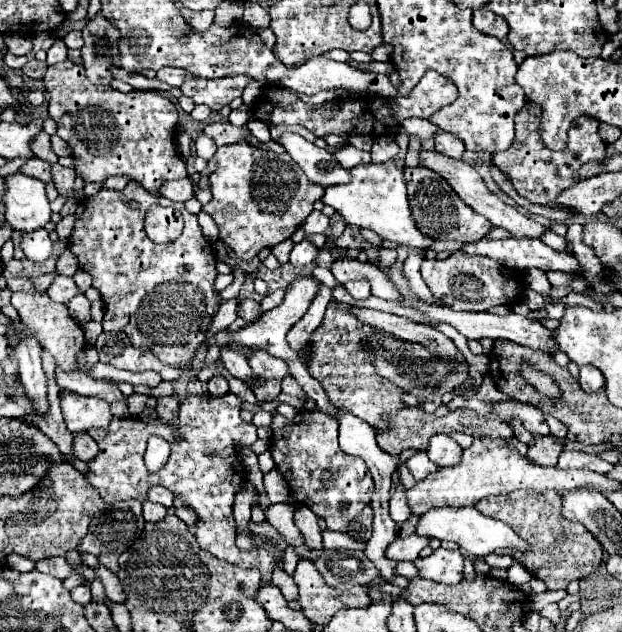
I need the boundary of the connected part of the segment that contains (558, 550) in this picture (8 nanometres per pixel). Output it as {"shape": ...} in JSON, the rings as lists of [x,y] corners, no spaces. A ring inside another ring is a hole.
{"shape":[[[512,491],[512,495],[490,495],[476,503],[476,509],[486,517],[504,521],[522,537],[530,549],[514,555],[534,577],[542,579],[548,589],[566,589],[570,581],[584,579],[602,563],[602,547],[592,533],[574,521],[560,515],[560,497],[556,491],[534,493],[534,491]]]}

